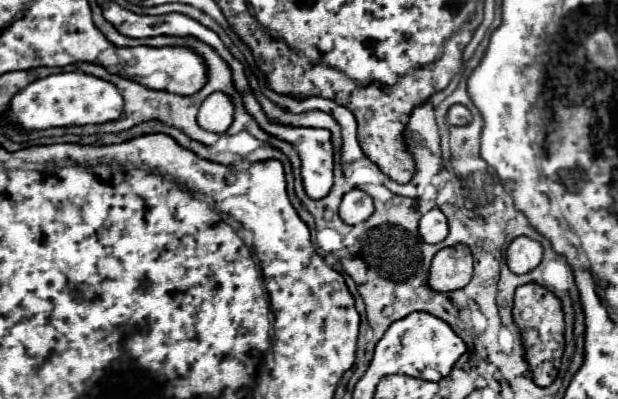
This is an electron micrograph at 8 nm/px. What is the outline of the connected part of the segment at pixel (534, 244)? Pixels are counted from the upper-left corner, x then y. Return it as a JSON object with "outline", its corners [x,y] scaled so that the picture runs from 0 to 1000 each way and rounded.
{"outline":[[[838,591],[828,602],[828,612],[819,627],[822,672],[835,687],[851,687],[874,662],[877,632],[880,622],[871,602],[861,602],[854,591]]]}

